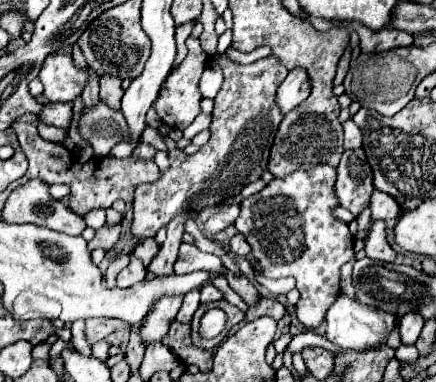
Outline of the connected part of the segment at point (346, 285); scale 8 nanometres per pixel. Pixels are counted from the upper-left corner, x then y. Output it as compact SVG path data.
M350 260L350 262L346 262L346 264L342 266L342 282L340 282L342 294L346 294L346 296L350 296L350 298L354 298L354 286L352 286L352 264L354 264L354 260Z

